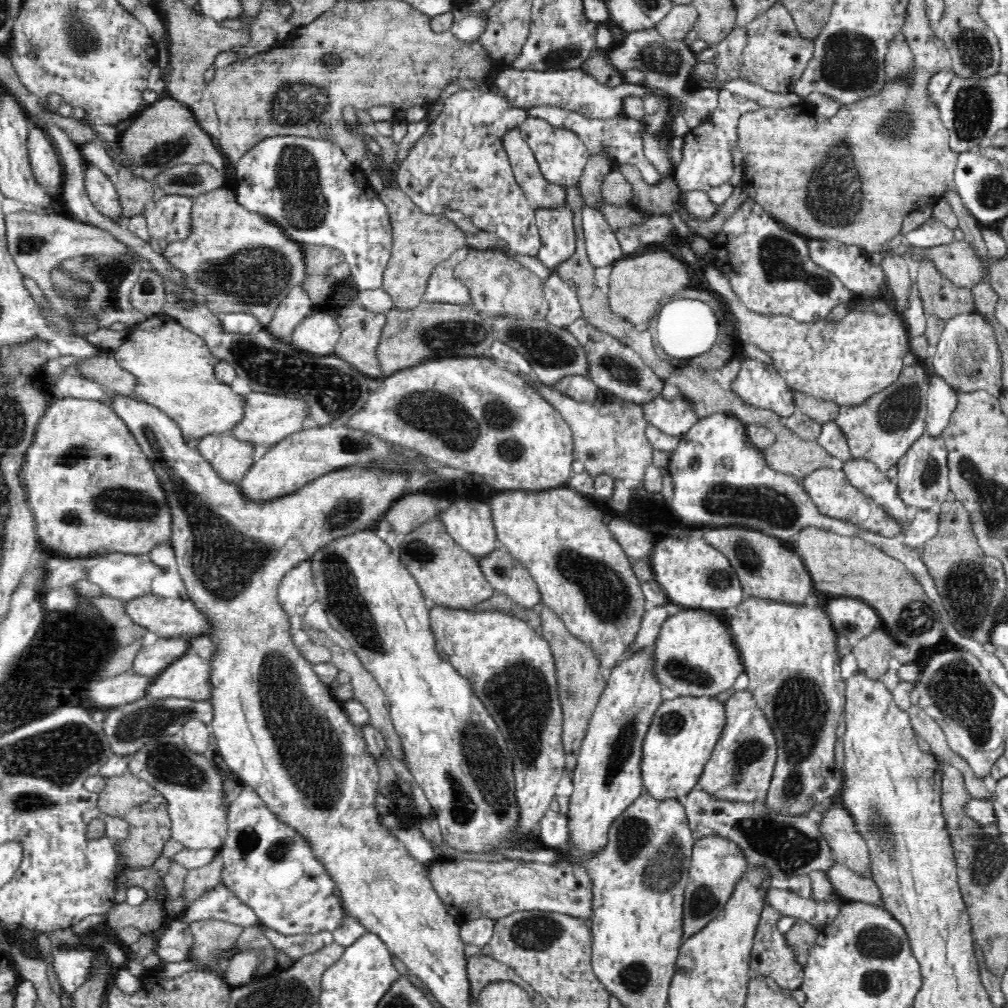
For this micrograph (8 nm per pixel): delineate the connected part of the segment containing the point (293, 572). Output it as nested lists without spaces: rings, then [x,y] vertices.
[[[310,560],[298,563],[282,577],[277,597],[289,618],[304,614],[308,606],[317,600],[317,584]]]

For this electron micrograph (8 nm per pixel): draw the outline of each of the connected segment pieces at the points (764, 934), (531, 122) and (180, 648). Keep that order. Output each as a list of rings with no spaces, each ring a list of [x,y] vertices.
[[[772,905],[765,906],[751,950],[749,968],[752,975],[770,976],[783,991],[791,991],[800,988],[805,967],[802,967],[793,946],[789,945],[788,938],[778,929],[778,922],[782,917],[781,910],[774,909]]]
[[[528,117],[518,127],[522,138],[533,149],[534,157],[538,161],[542,175],[551,184],[568,188],[577,187],[579,178],[589,157],[587,146],[578,138],[575,132],[565,128],[556,128],[543,118]]]
[[[191,636],[159,637],[154,644],[138,650],[137,660],[130,670],[156,678],[171,663],[188,653],[188,640]]]

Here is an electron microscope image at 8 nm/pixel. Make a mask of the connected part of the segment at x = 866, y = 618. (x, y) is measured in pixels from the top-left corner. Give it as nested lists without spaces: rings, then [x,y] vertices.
[[[836,598],[823,606],[838,637],[844,636],[854,645],[864,636],[882,628],[878,614],[864,602],[854,598]]]

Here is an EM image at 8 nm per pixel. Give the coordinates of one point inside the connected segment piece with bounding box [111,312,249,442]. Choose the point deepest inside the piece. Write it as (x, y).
(174, 366)

